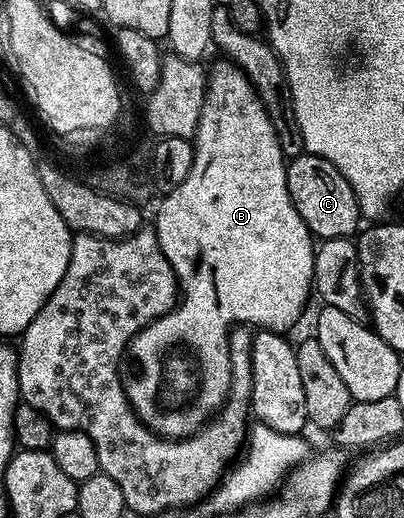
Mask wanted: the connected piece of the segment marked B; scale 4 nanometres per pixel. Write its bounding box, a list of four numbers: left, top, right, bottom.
[123,59,315,439]

